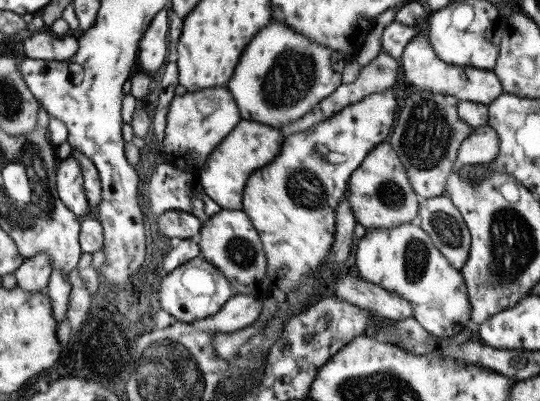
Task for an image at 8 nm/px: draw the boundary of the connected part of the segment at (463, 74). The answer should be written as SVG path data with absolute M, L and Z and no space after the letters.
M427 16L419 24L421 25L420 31L410 38L397 59L399 66L403 69L406 93L411 94L415 91L443 93L456 97L458 101L469 101L488 106L503 92L500 81L492 70L447 65L441 61L435 55L426 36Z

